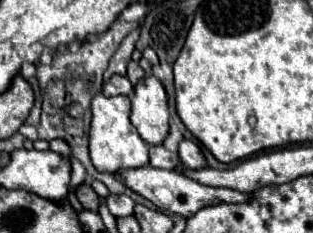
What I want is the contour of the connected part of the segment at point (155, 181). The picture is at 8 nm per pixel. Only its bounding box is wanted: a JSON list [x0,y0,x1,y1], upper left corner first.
[118,165,250,217]

